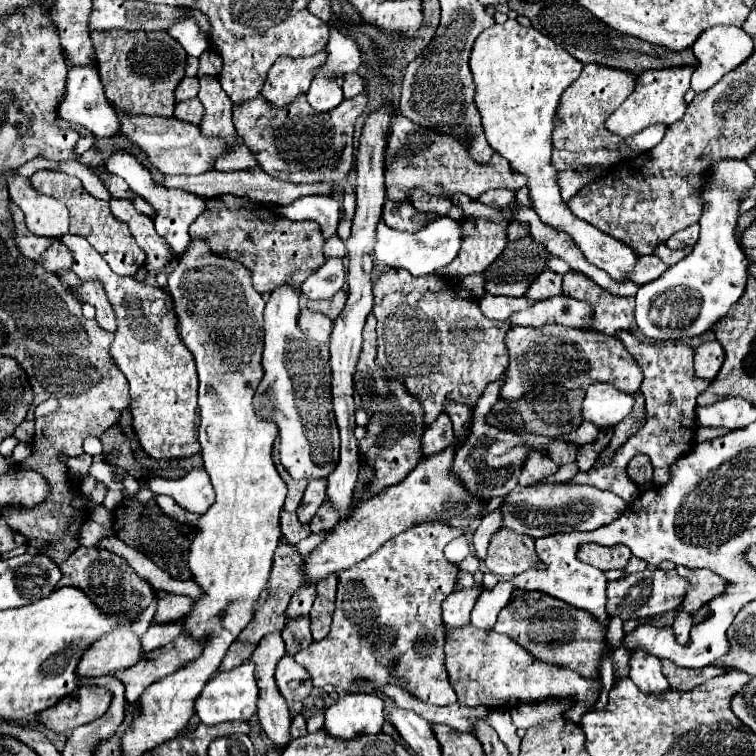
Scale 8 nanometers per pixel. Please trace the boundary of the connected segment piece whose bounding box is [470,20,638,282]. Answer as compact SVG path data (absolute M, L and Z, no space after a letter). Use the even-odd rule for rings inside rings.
M508 20L490 26L476 38L470 54L470 70L486 140L510 162L512 170L528 176L526 186L530 188L532 208L540 220L570 234L590 264L602 268L618 282L628 282L638 262L636 252L610 234L596 230L596 226L572 216L560 198L556 170L550 166L554 112L562 92L580 76L582 64L532 26L524 28L516 20Z

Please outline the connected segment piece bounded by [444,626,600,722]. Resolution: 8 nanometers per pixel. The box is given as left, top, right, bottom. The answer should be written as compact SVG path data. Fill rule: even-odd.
M468 626L468 630L446 628L444 652L450 682L454 684L458 702L464 706L516 706L520 702L540 702L540 698L556 694L576 694L576 698L584 698L584 702L574 706L566 714L566 720L578 722L600 694L596 682L588 682L588 678L580 678L572 674L572 670L556 670L556 666L536 662L528 652L520 650L512 638L496 634L494 630L476 630L474 626Z

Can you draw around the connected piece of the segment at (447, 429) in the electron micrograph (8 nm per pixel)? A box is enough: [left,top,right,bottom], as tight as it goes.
[422,414,454,458]

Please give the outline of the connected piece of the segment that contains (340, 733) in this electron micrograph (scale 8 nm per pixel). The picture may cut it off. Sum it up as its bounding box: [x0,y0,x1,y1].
[324,692,384,738]

